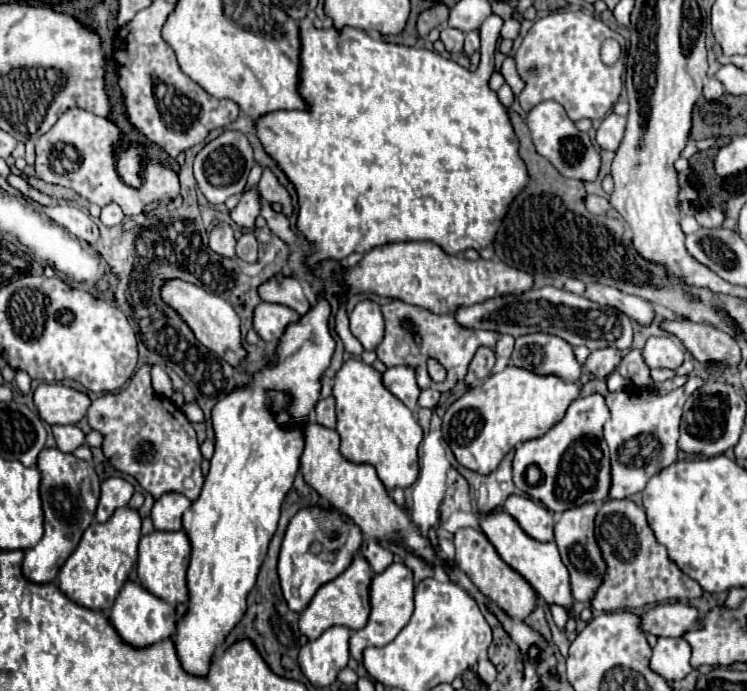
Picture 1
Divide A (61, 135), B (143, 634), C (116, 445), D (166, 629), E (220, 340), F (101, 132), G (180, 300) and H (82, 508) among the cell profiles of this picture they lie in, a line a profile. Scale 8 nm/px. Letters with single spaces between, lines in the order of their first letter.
A F
B D
C
E G
H

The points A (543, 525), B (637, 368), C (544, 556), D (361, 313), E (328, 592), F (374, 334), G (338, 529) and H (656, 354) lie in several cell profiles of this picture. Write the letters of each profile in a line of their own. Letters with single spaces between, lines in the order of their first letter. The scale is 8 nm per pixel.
A
B
C
D F
E
G
H

